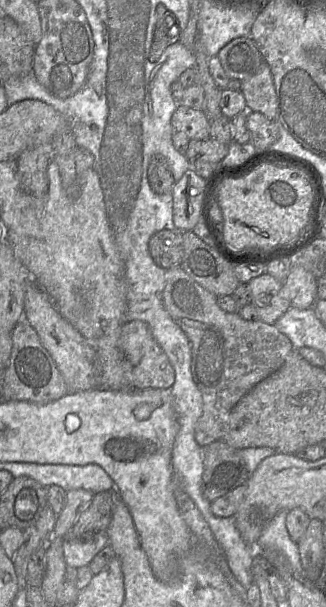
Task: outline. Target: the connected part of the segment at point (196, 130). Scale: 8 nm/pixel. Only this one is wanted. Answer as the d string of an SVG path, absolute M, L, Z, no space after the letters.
M178 106L171 117L174 131L184 133L189 140L210 138L210 121L203 111Z

